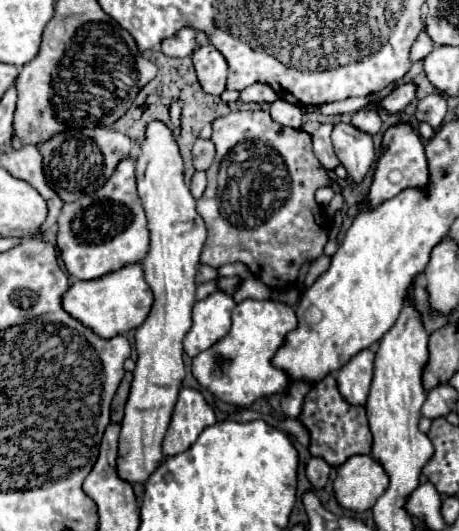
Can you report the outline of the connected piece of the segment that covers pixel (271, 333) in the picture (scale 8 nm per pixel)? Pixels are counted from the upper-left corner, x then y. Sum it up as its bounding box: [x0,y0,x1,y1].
[191,298,297,408]

